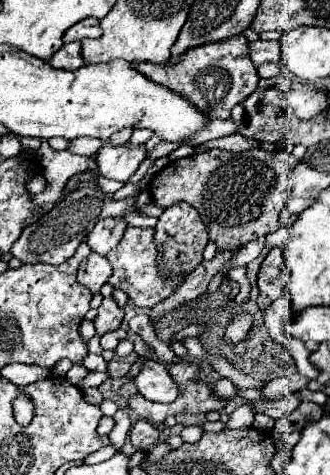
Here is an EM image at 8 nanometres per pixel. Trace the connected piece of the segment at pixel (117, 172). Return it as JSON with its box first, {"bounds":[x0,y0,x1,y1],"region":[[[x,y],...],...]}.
{"bounds":[97,144,145,182],"region":[[[105,144],[97,154],[97,168],[105,178],[127,182],[145,158],[145,146],[111,146]]]}

